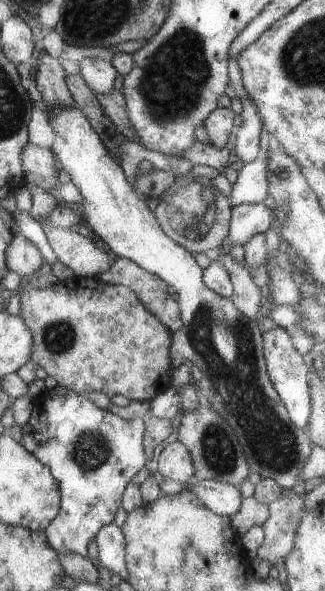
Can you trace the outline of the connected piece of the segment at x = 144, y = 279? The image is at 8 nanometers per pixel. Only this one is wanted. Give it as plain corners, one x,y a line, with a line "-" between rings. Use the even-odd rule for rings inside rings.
118,257
111,267
99,273
96,278
113,285
132,287
142,304
157,316
171,333
182,325
178,300
168,291
168,284
157,274
138,266
133,260

